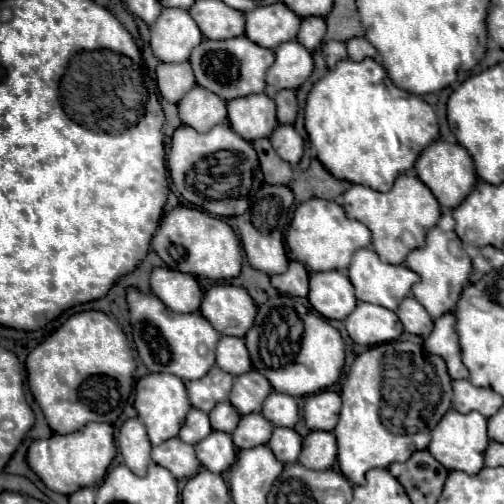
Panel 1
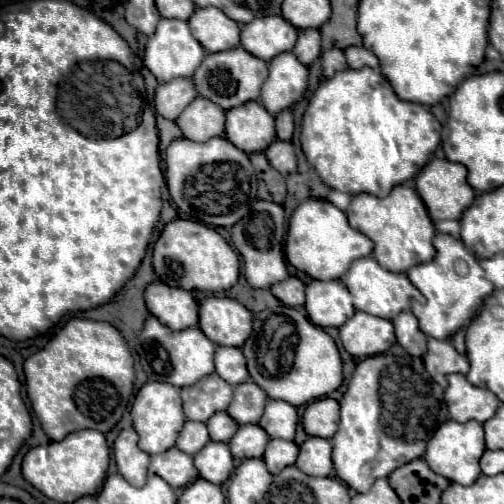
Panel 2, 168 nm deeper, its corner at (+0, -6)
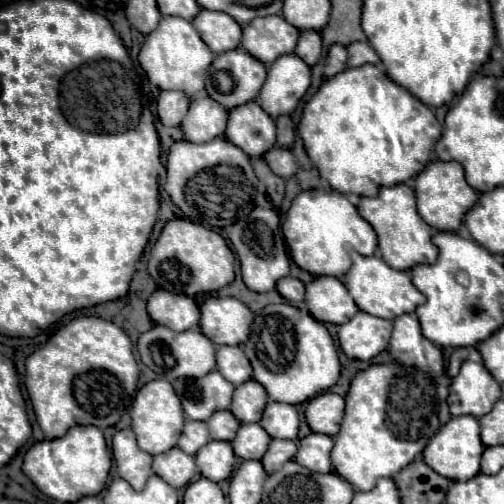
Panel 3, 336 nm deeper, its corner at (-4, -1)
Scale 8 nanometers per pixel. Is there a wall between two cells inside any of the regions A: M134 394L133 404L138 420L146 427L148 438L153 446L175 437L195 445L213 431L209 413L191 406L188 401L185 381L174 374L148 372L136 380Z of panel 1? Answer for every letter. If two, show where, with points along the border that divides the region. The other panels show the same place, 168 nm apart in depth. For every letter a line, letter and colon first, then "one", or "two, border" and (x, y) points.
A: two, border (193, 407), (186, 414), (177, 437)

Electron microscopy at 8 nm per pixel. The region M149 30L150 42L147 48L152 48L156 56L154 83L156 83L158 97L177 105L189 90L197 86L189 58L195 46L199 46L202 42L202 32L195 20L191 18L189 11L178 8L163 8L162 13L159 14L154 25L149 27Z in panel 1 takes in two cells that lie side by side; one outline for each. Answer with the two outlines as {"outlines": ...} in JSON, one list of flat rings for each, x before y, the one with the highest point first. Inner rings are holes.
{"outlines":[[[163,8,149,30,150,42,147,48,152,48,156,62,189,61,191,52,203,39,195,20,184,9]],[[189,61,181,63,156,62,156,90,160,99,177,105,182,98,197,86]]]}

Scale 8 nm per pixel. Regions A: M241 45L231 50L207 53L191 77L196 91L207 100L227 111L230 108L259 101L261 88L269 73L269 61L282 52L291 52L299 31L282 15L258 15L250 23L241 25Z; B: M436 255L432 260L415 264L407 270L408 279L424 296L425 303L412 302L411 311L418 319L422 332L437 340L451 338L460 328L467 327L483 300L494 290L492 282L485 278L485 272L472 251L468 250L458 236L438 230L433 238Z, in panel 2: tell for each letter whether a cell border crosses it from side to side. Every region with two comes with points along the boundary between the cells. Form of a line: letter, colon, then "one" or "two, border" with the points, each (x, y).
A: two, border (241, 45), (255, 55), (268, 63)
B: one

